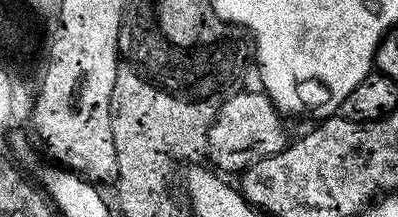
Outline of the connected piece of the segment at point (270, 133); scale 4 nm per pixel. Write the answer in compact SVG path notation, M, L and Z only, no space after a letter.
M235 91L226 97L216 118L210 123L206 135L206 152L211 160L209 163L223 173L238 174L260 158L284 150L288 143L288 135L286 136L286 124L282 120L285 120L283 113L278 111L265 92Z

